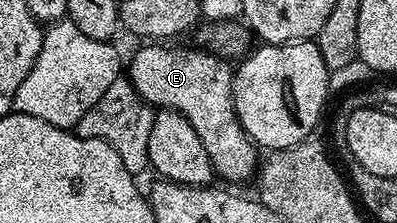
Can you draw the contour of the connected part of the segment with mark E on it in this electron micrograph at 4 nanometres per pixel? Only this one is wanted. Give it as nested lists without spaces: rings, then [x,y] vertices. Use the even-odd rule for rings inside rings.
[[[143,44],[143,49],[136,50],[131,61],[129,58],[128,78],[132,87],[150,106],[176,111],[192,123],[192,131],[200,135],[200,143],[219,178],[246,181],[250,177],[251,180],[260,157],[254,154],[256,146],[244,127],[240,127],[234,110],[231,62],[205,48],[169,49],[166,45],[169,44]]]

